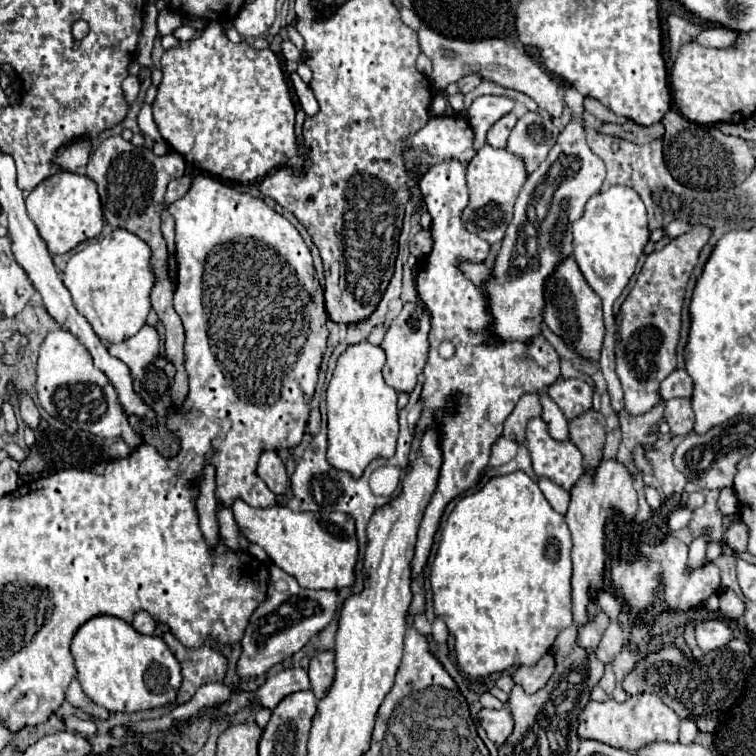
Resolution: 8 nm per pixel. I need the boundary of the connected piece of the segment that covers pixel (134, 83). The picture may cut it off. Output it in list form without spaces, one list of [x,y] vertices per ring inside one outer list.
[[[126,76],[126,80],[122,82],[122,90],[124,90],[124,96],[128,98],[128,104],[132,104],[138,96],[138,90],[140,90],[140,82],[136,76]]]

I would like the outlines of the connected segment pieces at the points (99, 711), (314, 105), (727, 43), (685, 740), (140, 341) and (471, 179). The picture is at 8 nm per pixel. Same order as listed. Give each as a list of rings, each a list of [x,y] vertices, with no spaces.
[[[72,680],[72,682],[70,682],[70,686],[68,686],[68,690],[66,690],[66,700],[68,700],[72,706],[88,712],[88,714],[94,716],[94,718],[102,718],[102,720],[110,718],[110,712],[108,712],[108,710],[100,708],[98,704],[94,704],[94,702],[84,694],[84,690],[82,690],[82,686],[80,686],[78,680]]]
[[[297,72],[290,73],[290,78],[293,82],[294,90],[296,90],[296,96],[298,96],[298,102],[302,106],[302,110],[308,114],[308,116],[314,116],[318,112],[318,102],[312,94],[312,90],[308,84],[300,82],[300,76]]]
[[[714,26],[714,28],[704,28],[698,36],[694,36],[694,40],[702,46],[712,46],[712,48],[730,48],[734,46],[734,40],[736,40],[736,32],[732,30],[726,30],[726,28],[720,28],[720,26]]]
[[[682,720],[682,726],[680,726],[680,742],[682,744],[692,744],[694,738],[698,734],[698,728],[692,720]]]
[[[148,324],[142,330],[138,330],[134,336],[126,338],[124,342],[110,344],[110,348],[108,348],[108,352],[112,356],[116,356],[128,364],[136,390],[140,390],[144,368],[154,360],[154,356],[158,356],[158,350],[160,350],[160,336],[158,336],[156,328],[148,326]]]
[[[484,144],[466,168],[466,184],[468,184],[470,198],[468,198],[468,206],[464,208],[464,214],[462,214],[464,228],[468,232],[478,234],[488,244],[500,242],[504,238],[506,226],[512,220],[514,202],[516,202],[516,196],[524,182],[526,182],[526,170],[524,170],[524,162],[520,158],[512,156],[506,150],[496,150],[488,144]]]

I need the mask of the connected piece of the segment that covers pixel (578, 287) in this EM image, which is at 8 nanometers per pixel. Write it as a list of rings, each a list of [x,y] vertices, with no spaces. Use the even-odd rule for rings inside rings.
[[[566,258],[556,268],[556,272],[550,276],[550,280],[546,282],[544,298],[546,298],[544,322],[548,324],[548,328],[556,336],[560,336],[564,342],[568,342],[578,356],[590,362],[598,362],[600,348],[604,342],[604,332],[606,332],[604,316],[602,316],[602,302],[596,296],[596,292],[588,286],[588,282],[584,280],[574,258]]]

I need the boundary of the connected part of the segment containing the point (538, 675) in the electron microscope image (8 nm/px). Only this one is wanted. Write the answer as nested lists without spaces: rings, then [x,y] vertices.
[[[546,654],[536,666],[518,668],[518,672],[514,674],[514,682],[524,686],[524,690],[528,694],[532,694],[532,692],[540,690],[548,682],[552,672],[554,672],[554,658],[552,658],[552,654]]]

